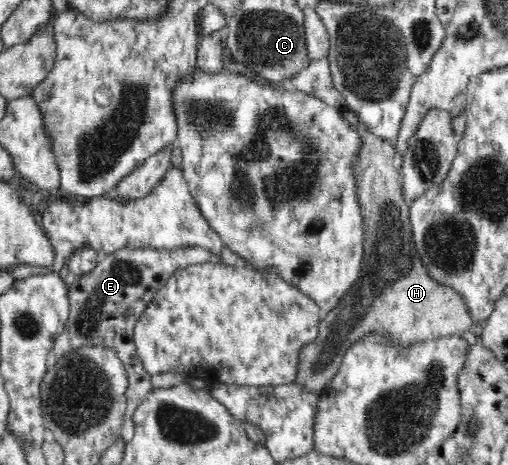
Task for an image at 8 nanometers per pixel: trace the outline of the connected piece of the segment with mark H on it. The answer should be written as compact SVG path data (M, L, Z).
M347 106L339 108L339 113L360 137L360 147L350 169L362 214L364 257L359 281L339 307L322 317L319 337L299 356L301 362L295 383L320 392L326 392L339 370L343 353L363 334L382 332L392 336L397 344L409 346L417 340L463 335L474 324L466 297L454 286L446 286L432 278L423 257L417 252L409 203L399 186L401 172L394 167L391 140L369 131L359 115Z

